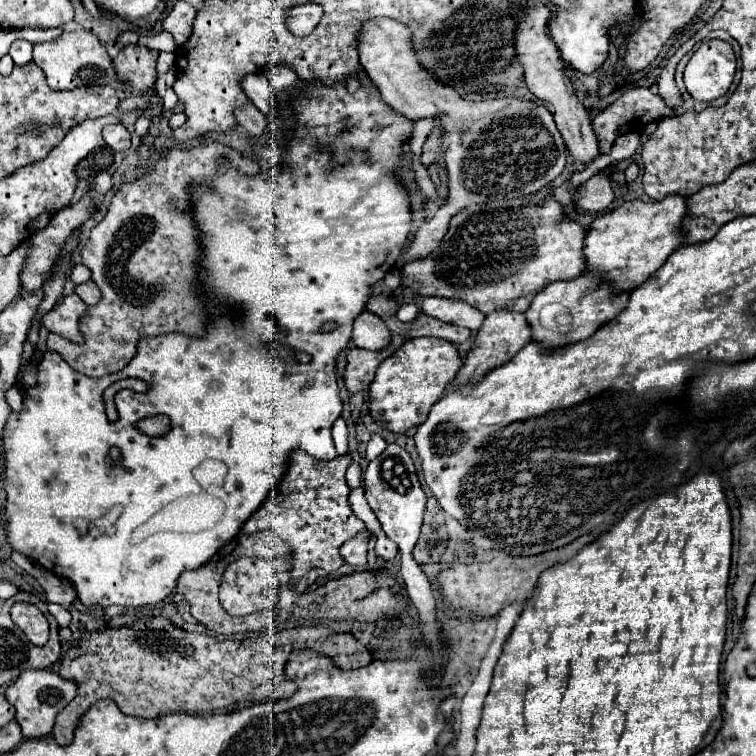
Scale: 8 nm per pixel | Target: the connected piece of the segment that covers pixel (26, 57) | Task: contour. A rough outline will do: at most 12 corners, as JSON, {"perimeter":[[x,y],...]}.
{"perimeter":[[15,40],[9,56],[17,66],[31,62],[33,44]]}

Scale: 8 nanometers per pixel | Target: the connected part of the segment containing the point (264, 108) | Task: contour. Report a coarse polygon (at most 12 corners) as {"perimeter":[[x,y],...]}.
{"perimeter":[[263,72],[247,74],[241,84],[247,98],[271,114],[273,86]]}

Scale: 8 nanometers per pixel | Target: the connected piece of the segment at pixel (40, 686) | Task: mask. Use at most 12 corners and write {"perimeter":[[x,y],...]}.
{"perimeter":[[27,670],[5,692],[25,738],[51,734],[75,682]]}

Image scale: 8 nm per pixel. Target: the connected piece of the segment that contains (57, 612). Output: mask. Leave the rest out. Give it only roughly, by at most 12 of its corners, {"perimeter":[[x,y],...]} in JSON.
{"perimeter":[[49,604],[49,612],[55,616],[61,628],[69,626],[71,612]]}

